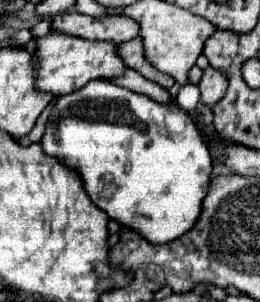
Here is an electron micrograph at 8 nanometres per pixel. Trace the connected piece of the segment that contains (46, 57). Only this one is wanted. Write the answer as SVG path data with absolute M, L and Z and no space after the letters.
M64 33L42 37L36 49L40 61L36 89L48 91L52 95L68 95L84 87L90 79L118 77L118 73L126 71L126 65L122 65L122 57L118 57L114 49L118 49L118 45L108 41L90 41L82 37L70 37Z

